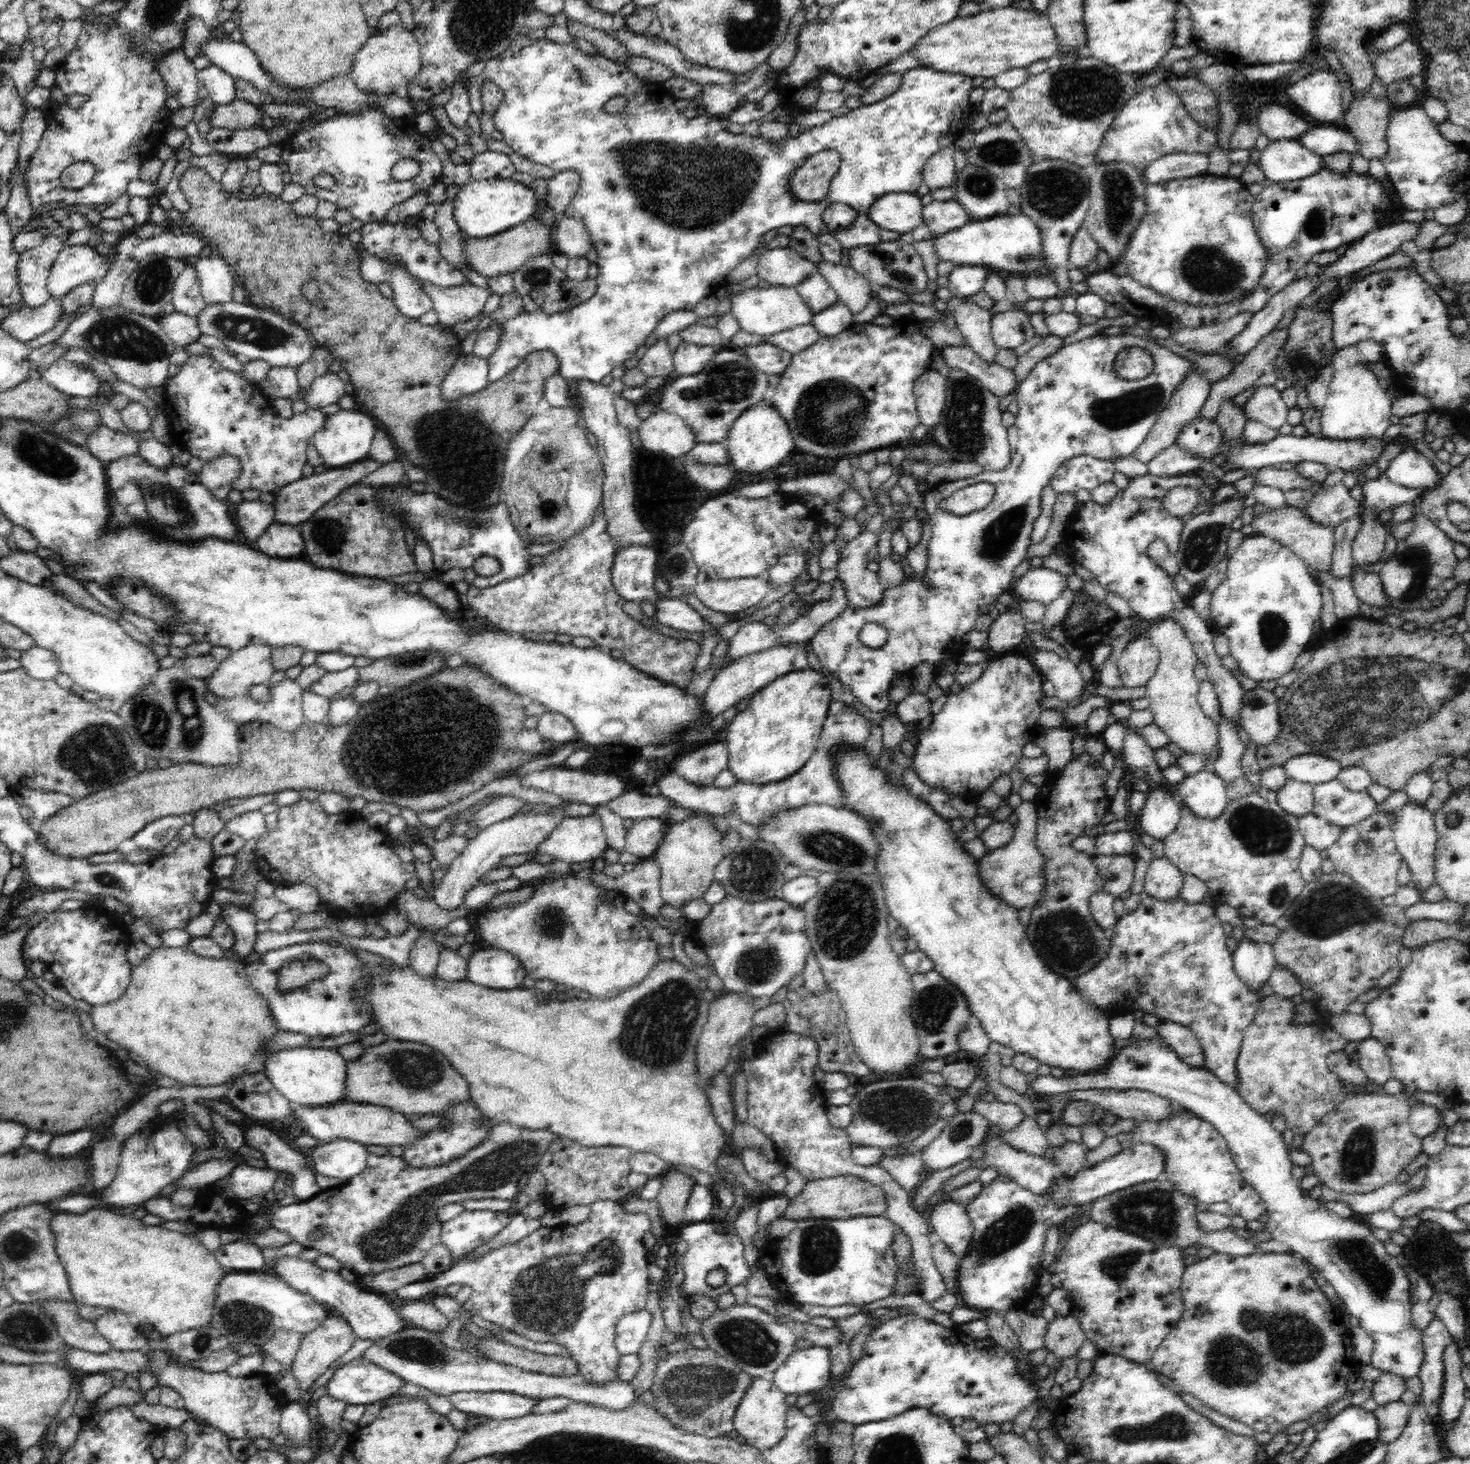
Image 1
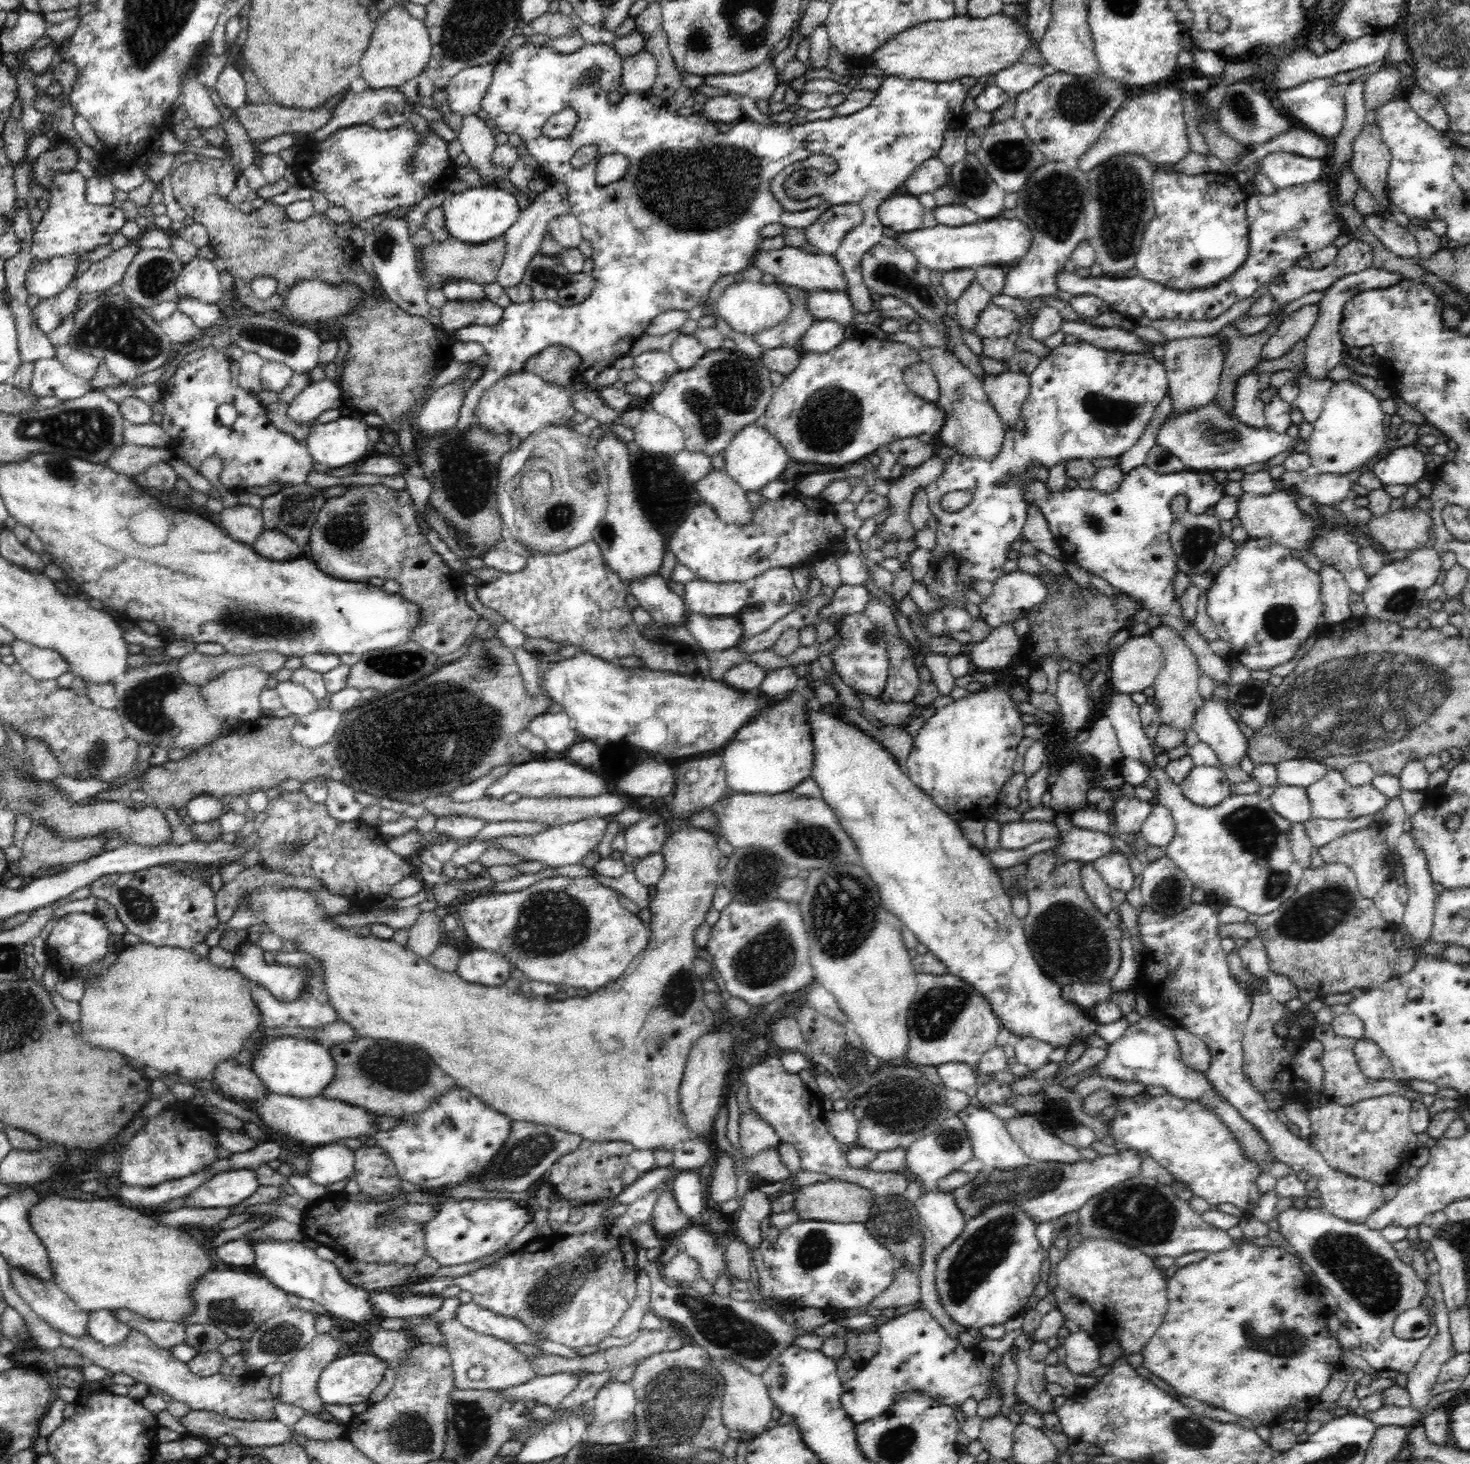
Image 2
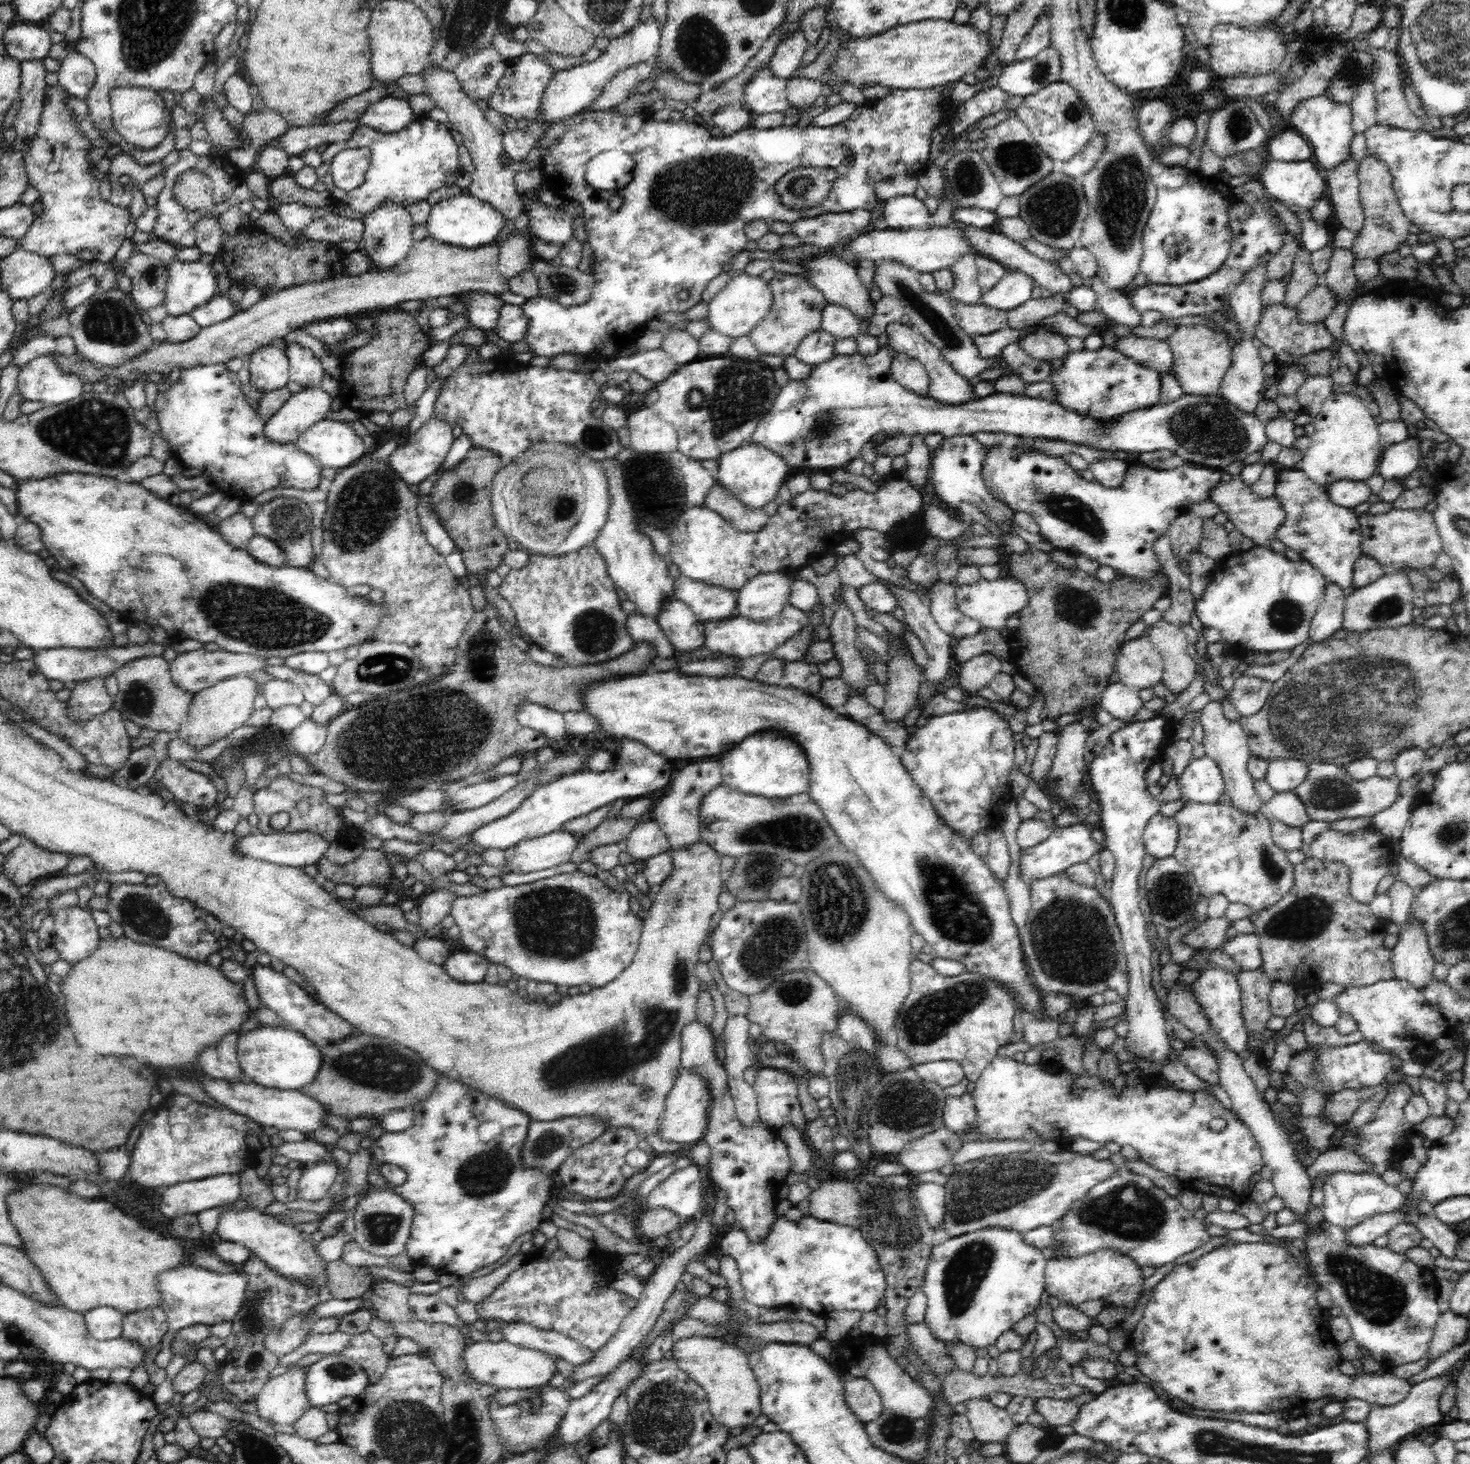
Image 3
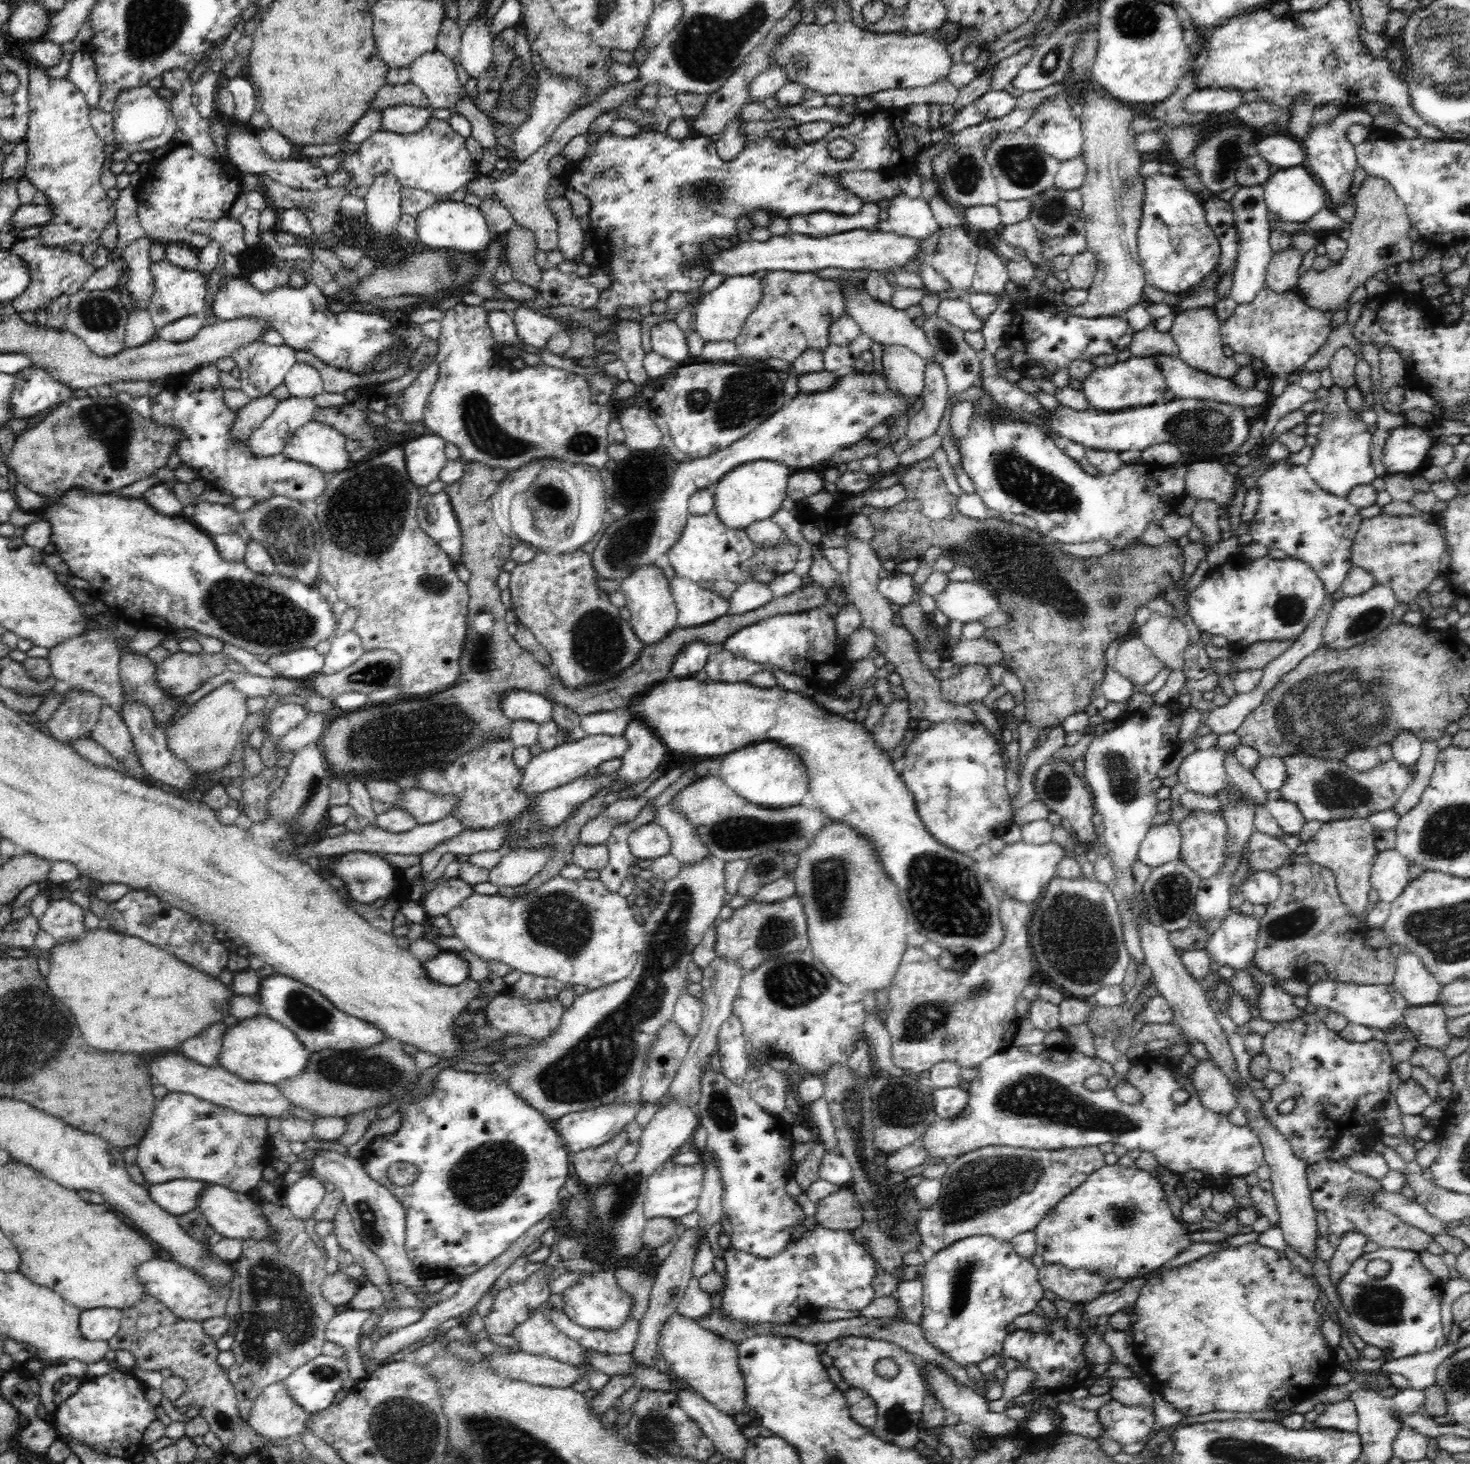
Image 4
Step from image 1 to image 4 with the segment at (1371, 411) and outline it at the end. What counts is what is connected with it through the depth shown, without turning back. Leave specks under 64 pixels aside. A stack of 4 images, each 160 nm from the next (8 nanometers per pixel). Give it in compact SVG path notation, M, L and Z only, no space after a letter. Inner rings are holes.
M1332 386L1326 396L1327 404L1323 410L1324 421L1317 435L1318 444L1313 447L1312 457L1304 464L1312 480L1324 491L1336 497L1344 497L1358 485L1370 484L1377 478L1370 459L1372 432L1367 425L1354 418L1355 411L1346 404L1345 390Z

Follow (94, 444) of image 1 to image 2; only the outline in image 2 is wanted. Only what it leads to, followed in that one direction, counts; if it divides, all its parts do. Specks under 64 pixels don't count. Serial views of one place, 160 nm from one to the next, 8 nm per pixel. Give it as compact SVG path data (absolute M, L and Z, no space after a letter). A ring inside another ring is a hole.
M126 443L111 450L106 464L117 473L130 476L143 473L150 465L168 461L172 456L174 454L168 447L152 448Z

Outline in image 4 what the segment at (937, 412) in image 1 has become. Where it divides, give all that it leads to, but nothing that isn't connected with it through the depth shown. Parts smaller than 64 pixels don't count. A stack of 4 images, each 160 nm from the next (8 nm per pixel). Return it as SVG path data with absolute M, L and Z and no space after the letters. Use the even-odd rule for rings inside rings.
M886 346L883 349L882 361L888 385L905 397L919 397L925 388L925 361L904 346Z

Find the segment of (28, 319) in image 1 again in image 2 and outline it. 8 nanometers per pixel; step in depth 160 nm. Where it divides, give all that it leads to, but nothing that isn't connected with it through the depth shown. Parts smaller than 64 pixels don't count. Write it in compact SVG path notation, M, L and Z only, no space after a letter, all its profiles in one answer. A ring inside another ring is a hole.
M73 283L57 296L41 299L38 305L32 309L32 313L36 315L34 318L36 318L38 328L46 335L53 332L66 317L78 310L80 303L84 300L85 298L77 292Z

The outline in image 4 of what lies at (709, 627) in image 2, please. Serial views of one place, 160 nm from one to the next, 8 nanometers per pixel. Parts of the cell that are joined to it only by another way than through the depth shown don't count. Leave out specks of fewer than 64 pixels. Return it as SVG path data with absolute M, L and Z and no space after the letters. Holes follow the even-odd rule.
M818 607L794 614L772 615L756 624L745 626L728 637L719 648L729 650L737 657L752 662L770 663L772 666L782 669L782 671L804 677L814 689L820 684L837 684L844 678L851 666L850 660L844 654L844 643L845 640L840 640L840 642L836 640L835 619L832 619L826 611L822 611Z

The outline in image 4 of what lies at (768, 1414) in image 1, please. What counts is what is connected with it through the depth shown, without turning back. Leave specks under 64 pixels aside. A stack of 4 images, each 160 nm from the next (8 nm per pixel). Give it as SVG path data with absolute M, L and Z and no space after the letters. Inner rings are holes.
M677 1311L674 1313L665 1321L660 1339L656 1342L672 1375L686 1381L692 1390L724 1414L734 1417L742 1415L747 1419L746 1413L750 1408L746 1406L746 1386L738 1367L738 1345L700 1327L697 1320L684 1318Z

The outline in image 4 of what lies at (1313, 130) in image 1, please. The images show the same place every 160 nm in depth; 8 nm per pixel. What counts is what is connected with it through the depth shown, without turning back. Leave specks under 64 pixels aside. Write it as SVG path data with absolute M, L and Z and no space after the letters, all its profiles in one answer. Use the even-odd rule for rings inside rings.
M1289 133L1262 138L1254 144L1253 151L1262 155L1274 169L1287 169L1306 163L1305 147Z

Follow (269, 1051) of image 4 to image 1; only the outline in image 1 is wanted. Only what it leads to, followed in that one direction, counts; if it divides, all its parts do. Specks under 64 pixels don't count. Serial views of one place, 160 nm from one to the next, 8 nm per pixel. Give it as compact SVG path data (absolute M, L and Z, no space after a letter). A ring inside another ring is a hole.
M296 1047L272 1054L266 1062L266 1077L293 1106L328 1106L345 1100L347 1061L336 1048Z

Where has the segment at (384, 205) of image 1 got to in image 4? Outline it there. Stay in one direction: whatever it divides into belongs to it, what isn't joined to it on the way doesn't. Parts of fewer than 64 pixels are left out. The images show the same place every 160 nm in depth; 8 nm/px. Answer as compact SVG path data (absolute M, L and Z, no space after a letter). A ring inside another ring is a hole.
M430 117L426 126L414 134L376 131L364 142L360 142L357 152L345 151L338 170L353 174L345 189L352 196L365 198L370 184L380 174L393 172L397 183L406 188L418 188L427 196L452 194L469 180L480 176L479 163L472 159L466 147L466 139L452 130L449 121Z

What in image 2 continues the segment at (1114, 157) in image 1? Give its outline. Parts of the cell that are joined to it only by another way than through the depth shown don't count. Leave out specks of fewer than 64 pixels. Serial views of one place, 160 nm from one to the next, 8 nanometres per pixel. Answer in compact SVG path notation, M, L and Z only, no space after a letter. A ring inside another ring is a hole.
M1164 88L1158 94L1150 92L1128 100L1104 125L1096 144L1091 145L1090 150L1078 159L1077 166L1088 173L1104 160L1118 154L1137 154L1148 162L1156 162L1159 165L1176 164L1190 151L1180 92L1176 92L1174 88Z

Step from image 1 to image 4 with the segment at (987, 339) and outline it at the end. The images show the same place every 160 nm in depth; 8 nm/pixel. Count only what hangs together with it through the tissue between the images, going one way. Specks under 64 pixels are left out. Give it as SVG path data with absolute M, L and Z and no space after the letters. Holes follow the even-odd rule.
M941 228L936 252L928 253L926 262L936 269L954 290L970 290L975 274L979 245L964 228Z

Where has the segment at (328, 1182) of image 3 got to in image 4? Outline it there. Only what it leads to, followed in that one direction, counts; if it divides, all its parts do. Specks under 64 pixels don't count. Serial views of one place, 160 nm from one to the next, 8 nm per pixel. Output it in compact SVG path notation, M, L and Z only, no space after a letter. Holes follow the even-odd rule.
M308 1171L302 1173L302 1177L287 1188L285 1205L296 1219L306 1223L312 1218L316 1206L322 1202L326 1190L324 1183L319 1177L310 1174Z

